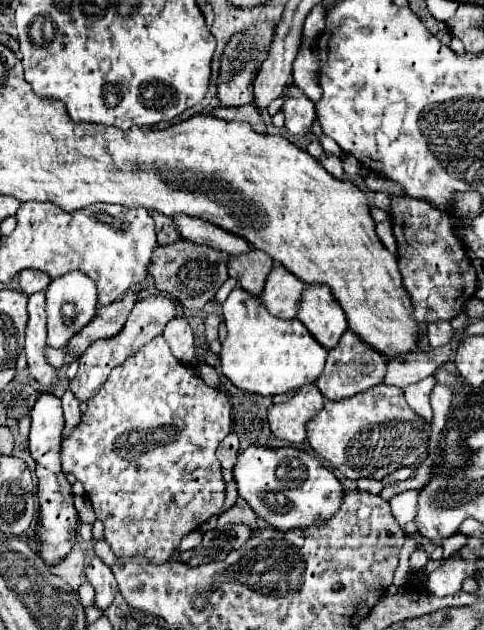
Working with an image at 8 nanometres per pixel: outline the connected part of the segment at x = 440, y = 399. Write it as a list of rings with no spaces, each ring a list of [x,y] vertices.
[[[434,386],[430,402],[432,402],[432,410],[434,410],[434,420],[446,420],[446,414],[448,414],[450,402],[452,402],[452,392],[446,386]]]

